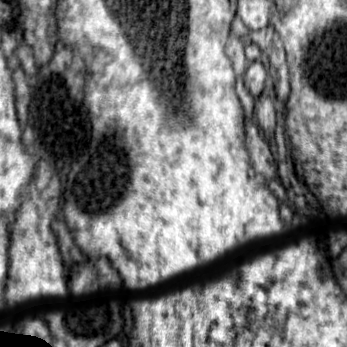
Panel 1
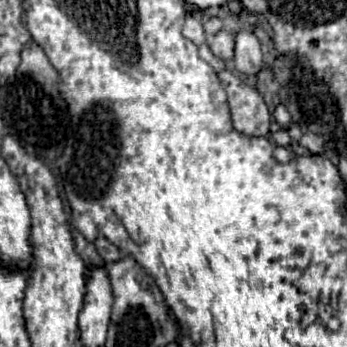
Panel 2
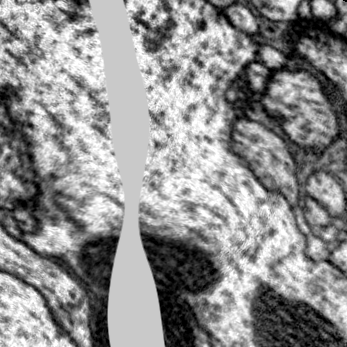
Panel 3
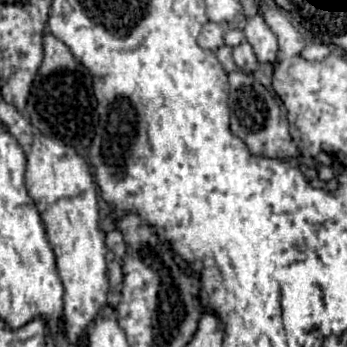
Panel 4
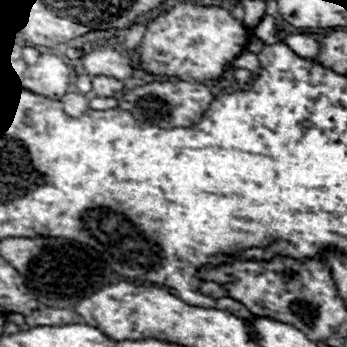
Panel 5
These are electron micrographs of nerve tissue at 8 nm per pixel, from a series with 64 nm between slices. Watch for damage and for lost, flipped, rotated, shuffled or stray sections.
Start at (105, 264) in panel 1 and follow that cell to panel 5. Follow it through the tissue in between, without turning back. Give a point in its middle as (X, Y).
(209, 289)

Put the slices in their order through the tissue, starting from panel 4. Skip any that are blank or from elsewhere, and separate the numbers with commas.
4, 5, 3, 2, 1

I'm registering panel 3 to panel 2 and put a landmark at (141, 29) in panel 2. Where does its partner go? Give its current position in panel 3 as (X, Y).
(294, 292)

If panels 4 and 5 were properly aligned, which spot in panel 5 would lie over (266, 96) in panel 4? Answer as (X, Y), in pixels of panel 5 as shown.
(153, 88)

